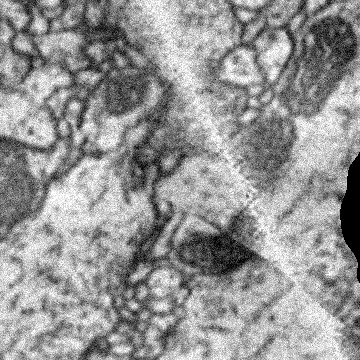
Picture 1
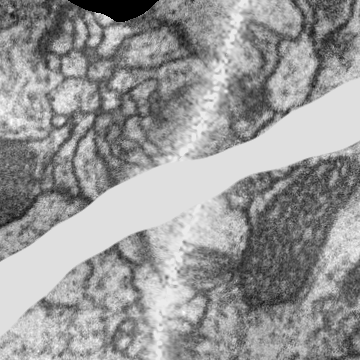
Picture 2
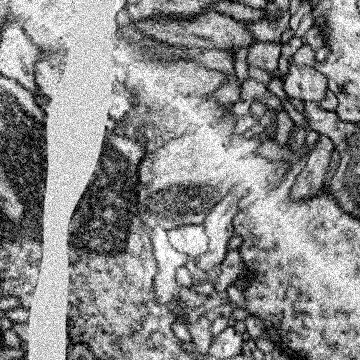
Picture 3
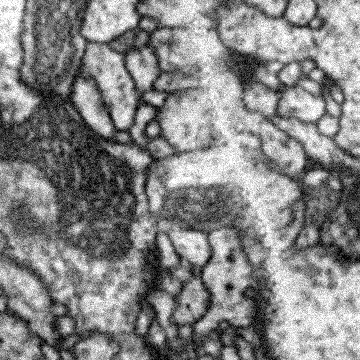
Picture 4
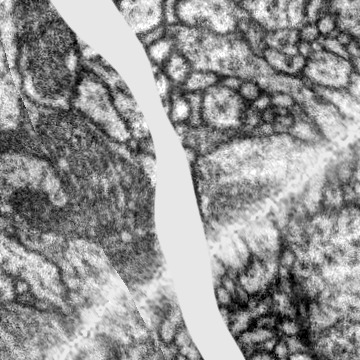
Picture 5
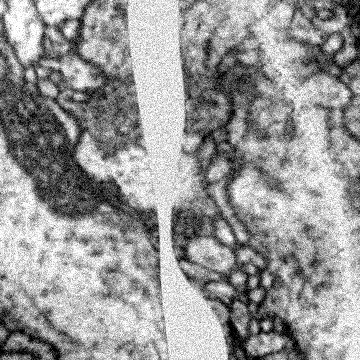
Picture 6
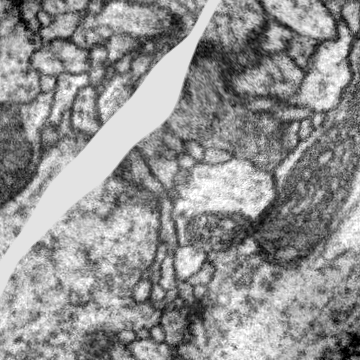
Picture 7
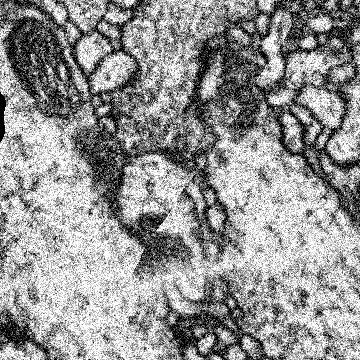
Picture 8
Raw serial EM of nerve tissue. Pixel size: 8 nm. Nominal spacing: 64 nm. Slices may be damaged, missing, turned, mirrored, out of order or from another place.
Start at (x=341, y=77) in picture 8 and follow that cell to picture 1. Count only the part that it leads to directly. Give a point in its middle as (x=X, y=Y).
(x=22, y=43)

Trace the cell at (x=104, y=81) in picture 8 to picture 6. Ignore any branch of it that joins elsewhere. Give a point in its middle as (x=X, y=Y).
(x=74, y=74)

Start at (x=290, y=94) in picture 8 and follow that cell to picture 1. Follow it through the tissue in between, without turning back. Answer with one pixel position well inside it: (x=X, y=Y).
(x=91, y=78)

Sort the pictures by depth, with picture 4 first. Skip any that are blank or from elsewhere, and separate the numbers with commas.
4, 5, 3, 2, 7, 6, 1, 8

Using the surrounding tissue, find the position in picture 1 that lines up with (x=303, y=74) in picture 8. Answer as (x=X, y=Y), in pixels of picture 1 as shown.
(x=59, y=53)

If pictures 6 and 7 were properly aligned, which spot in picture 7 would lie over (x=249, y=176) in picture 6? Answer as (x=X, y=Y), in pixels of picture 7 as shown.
(x=155, y=186)

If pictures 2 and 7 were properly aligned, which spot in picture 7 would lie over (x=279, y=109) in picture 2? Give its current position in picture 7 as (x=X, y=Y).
(x=314, y=113)

